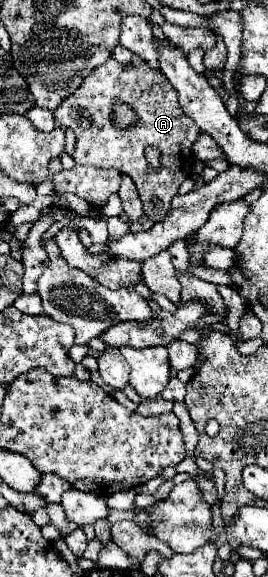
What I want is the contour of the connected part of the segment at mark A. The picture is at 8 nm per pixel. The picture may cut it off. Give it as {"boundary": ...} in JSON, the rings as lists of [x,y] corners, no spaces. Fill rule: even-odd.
{"boundary":[[[109,59],[101,67],[97,67],[73,93],[67,97],[55,113],[55,119],[65,129],[71,129],[77,137],[77,147],[73,153],[75,163],[79,165],[93,165],[101,169],[117,169],[129,175],[139,191],[143,201],[145,215],[153,221],[161,221],[169,213],[171,199],[177,195],[181,179],[185,179],[185,167],[189,167],[189,159],[193,157],[193,143],[197,141],[199,129],[193,119],[185,117],[179,101],[177,91],[169,85],[167,77],[151,67],[145,61],[135,61],[133,65],[121,65],[115,59]],[[113,99],[123,99],[129,103],[137,113],[137,127],[129,131],[119,131],[113,127],[111,121],[111,107]],[[157,147],[161,151],[161,167],[157,173],[151,173],[145,159],[145,149]],[[157,197],[161,205],[153,205],[151,199]]]}

